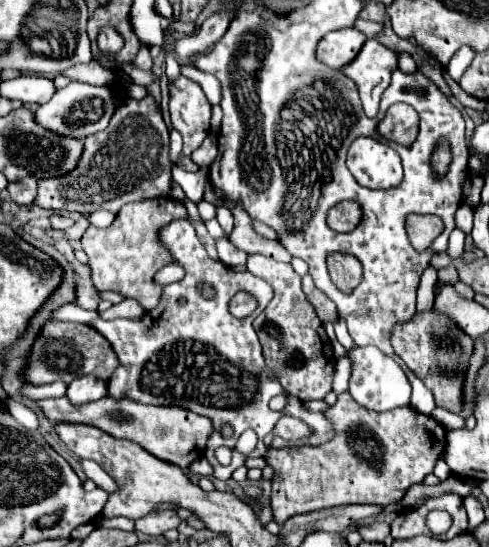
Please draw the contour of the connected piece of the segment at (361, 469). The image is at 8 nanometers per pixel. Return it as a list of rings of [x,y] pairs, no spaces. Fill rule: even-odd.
[[[341,393],[325,415],[335,427],[333,441],[319,447],[273,449],[267,455],[275,469],[273,515],[277,523],[285,523],[297,513],[337,505],[397,503],[411,485],[421,483],[433,471],[445,449],[445,429],[411,407],[375,413],[359,407],[349,393]],[[427,455],[433,459],[427,459]]]

